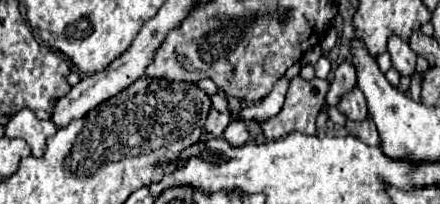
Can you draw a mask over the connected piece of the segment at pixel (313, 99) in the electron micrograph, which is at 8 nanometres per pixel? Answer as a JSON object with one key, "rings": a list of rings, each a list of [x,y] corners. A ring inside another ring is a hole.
{"rings":[[[300,75],[290,81],[282,111],[262,123],[264,137],[269,140],[290,135],[294,131],[304,135],[316,133],[316,117],[324,105],[330,83],[326,79],[304,81]]]}

